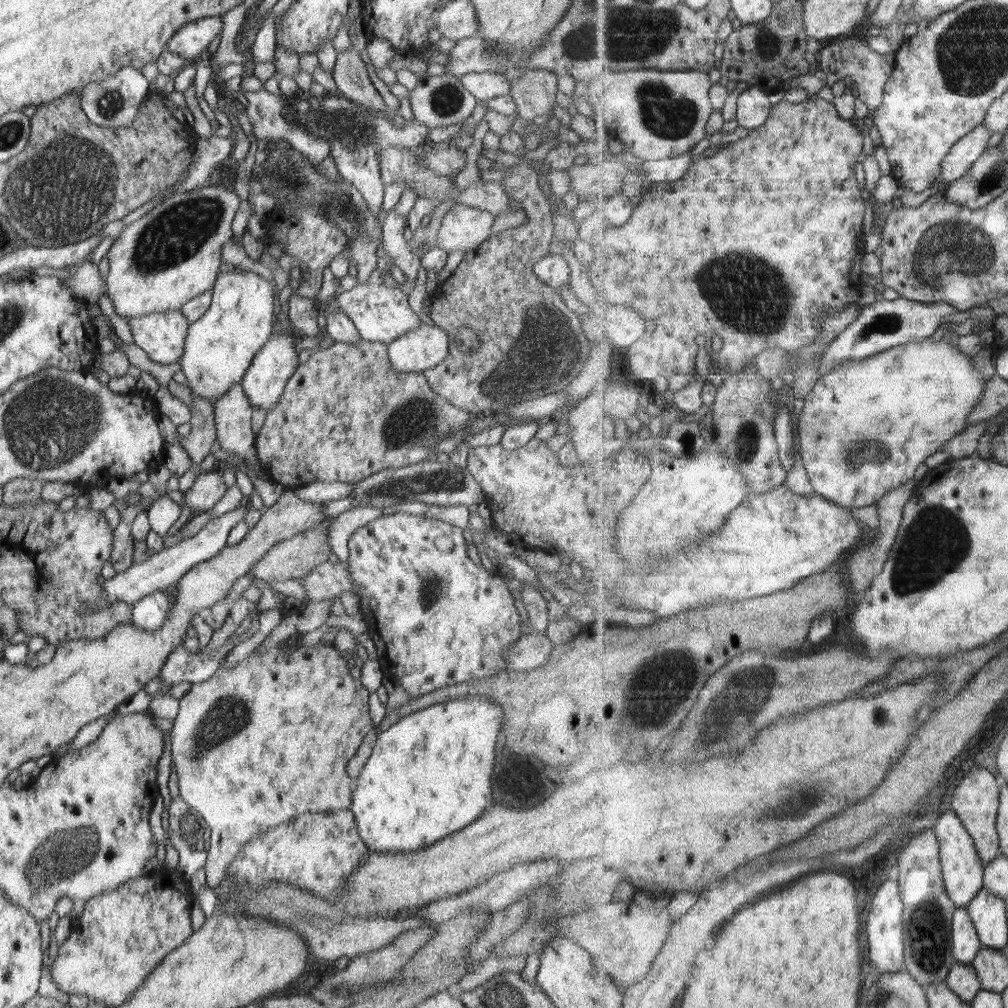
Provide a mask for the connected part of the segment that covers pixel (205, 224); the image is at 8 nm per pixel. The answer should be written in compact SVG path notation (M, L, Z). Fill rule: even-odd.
M209 185L198 190L174 193L140 219L128 224L106 254L110 274L106 278L106 293L114 312L125 319L152 313L176 311L186 302L211 290L220 273L222 247L230 242L232 220L240 206L235 191L224 185Z

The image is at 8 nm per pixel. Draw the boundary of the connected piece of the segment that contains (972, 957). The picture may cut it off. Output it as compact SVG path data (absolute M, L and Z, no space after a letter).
M959 907L954 915L955 918L955 957L960 961L960 963L973 963L977 958L982 949L987 945L981 939L981 934L979 933L977 924L971 915L968 907Z

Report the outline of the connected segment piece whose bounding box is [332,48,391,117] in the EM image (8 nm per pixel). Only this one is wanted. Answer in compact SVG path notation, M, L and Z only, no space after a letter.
M355 48L338 55L332 76L338 90L346 99L365 106L374 113L391 116L382 96L370 81Z

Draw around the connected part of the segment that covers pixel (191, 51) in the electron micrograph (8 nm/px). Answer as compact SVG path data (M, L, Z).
M221 15L194 20L182 24L182 29L169 40L168 53L176 54L189 61L198 60L208 53L208 46L222 34L225 21Z

